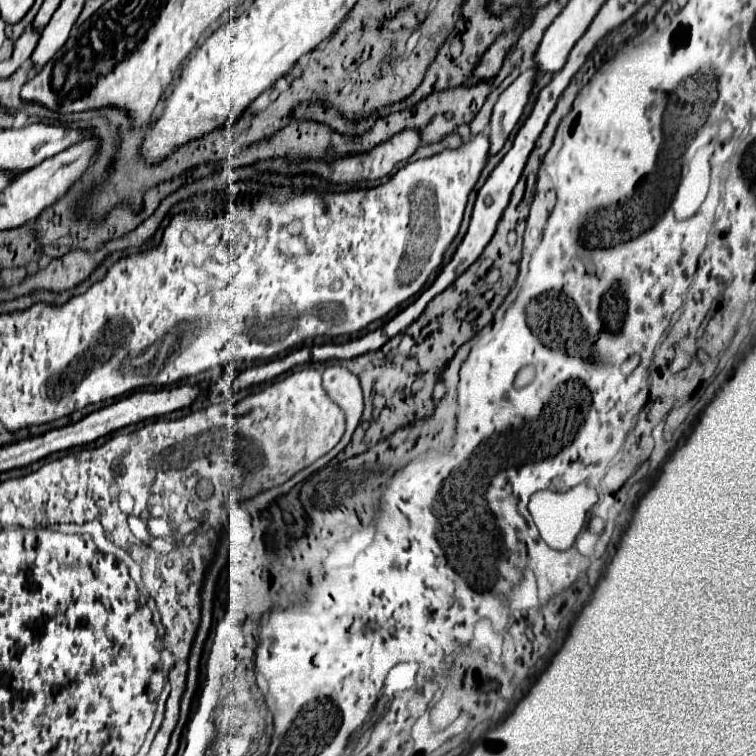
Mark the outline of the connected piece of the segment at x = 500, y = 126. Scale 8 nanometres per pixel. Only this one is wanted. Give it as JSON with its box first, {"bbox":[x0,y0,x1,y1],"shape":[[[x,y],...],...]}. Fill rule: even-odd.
{"bbox":[490,67,538,155],"shape":[[[536,67],[526,69],[498,99],[494,105],[492,121],[490,121],[490,139],[492,139],[492,155],[498,153],[508,139],[510,131],[516,127],[518,119],[522,117],[522,111],[528,103],[528,97],[536,85],[538,73]]]}

